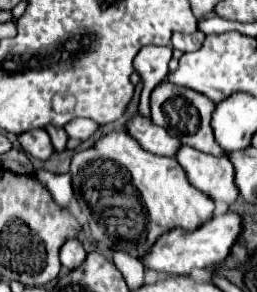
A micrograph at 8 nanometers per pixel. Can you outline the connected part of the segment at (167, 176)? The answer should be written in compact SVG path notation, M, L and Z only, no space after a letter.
M111 132L105 138L101 138L93 148L77 152L71 160L71 176L73 176L73 190L75 190L77 202L79 202L79 194L83 198L81 204L83 204L83 210L87 210L93 240L95 240L95 224L97 224L99 232L103 228L103 242L111 250L127 252L137 260L145 258L151 252L159 236L175 228L193 232L201 224L209 222L215 212L215 202L207 198L201 190L191 186L185 170L181 168L179 162L175 162L175 158L153 156L151 152L143 150L139 142L127 132Z

